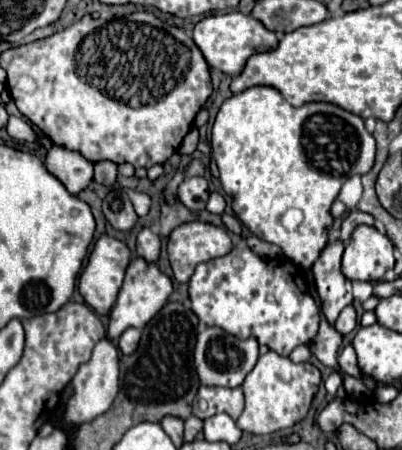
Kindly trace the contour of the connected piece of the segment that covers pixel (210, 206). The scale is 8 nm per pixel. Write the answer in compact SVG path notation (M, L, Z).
M211 192L209 202L207 202L207 210L213 214L222 215L226 207L226 202L219 192Z

